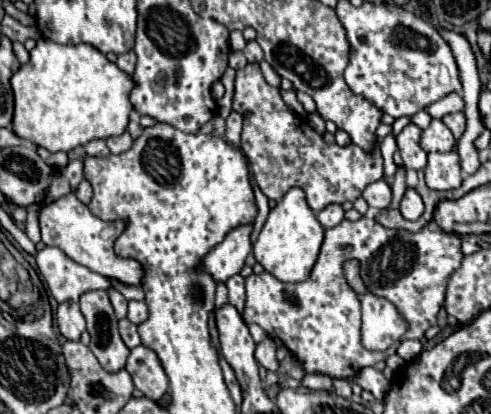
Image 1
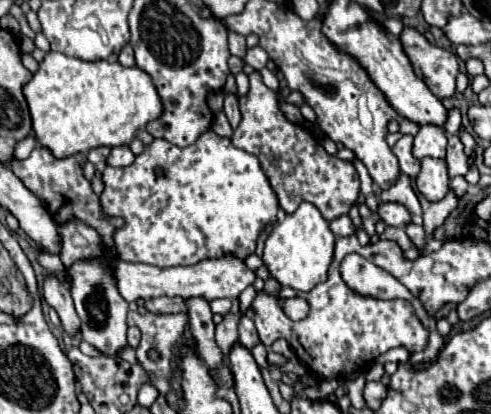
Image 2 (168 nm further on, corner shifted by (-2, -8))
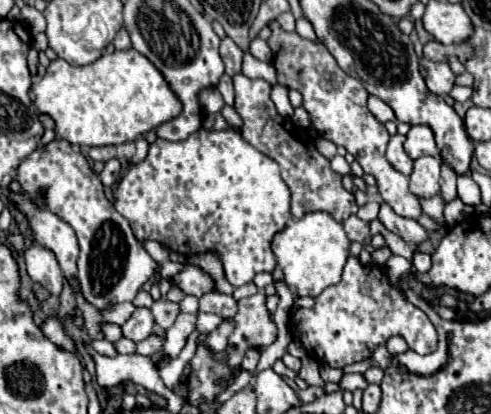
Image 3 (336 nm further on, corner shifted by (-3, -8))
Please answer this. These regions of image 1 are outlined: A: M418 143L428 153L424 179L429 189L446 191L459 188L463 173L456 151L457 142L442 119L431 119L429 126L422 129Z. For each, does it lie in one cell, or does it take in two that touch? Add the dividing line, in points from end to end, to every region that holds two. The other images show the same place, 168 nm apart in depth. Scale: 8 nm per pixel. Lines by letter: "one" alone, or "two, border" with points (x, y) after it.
A: two, border (455, 149), (441, 151), (427, 152)

